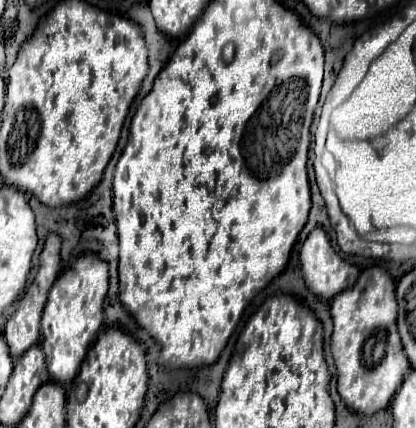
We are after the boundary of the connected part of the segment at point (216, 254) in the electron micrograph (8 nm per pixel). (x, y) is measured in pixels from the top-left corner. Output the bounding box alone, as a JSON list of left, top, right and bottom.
[113,20,311,366]

